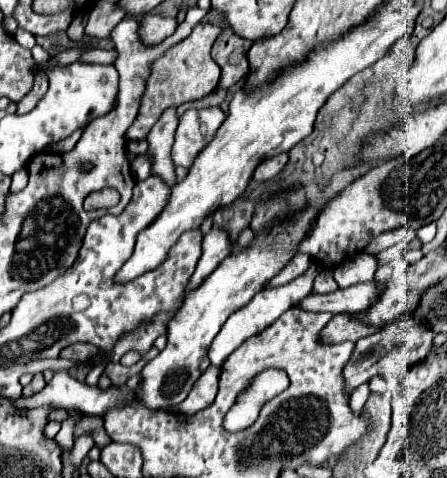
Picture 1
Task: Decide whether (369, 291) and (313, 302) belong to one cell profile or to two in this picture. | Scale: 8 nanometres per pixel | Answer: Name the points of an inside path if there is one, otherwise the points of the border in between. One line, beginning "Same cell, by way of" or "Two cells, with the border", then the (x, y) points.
Same cell, by way of (335, 305)

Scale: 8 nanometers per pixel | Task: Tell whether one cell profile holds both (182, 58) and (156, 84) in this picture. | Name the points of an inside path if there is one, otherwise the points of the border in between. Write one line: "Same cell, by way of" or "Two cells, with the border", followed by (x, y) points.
Same cell, by way of (176, 64)

